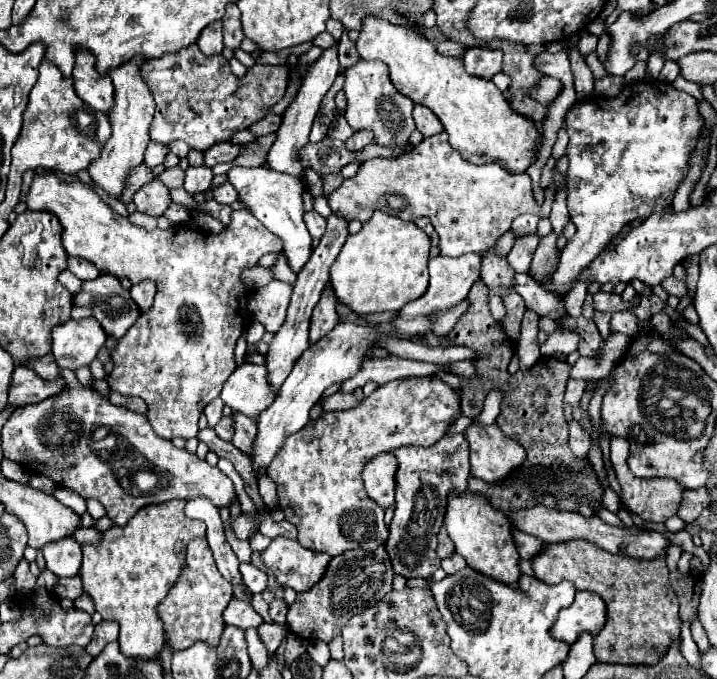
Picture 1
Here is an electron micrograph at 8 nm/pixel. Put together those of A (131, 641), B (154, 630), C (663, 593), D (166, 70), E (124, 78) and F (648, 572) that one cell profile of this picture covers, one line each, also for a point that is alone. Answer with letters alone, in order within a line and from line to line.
A B
C F
D
E

